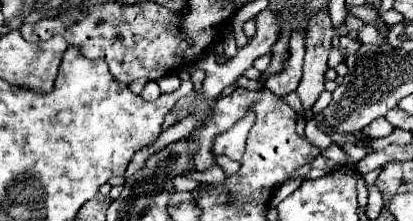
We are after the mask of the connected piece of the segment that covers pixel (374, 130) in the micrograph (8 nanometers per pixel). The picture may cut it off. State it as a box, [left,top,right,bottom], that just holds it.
[363,117,395,139]

